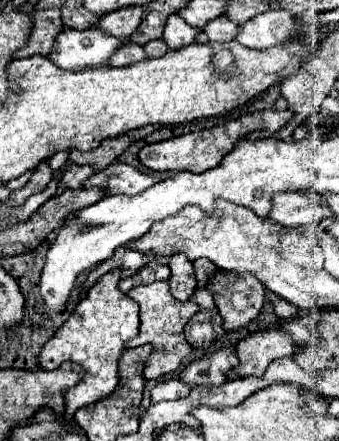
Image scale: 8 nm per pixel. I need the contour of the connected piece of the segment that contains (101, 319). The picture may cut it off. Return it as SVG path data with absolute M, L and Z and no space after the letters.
M111 270L101 276L87 292L87 296L77 304L69 320L55 332L55 336L43 346L39 354L41 368L55 370L63 362L71 360L87 370L87 378L83 378L81 384L65 390L65 418L71 418L75 410L95 404L115 392L119 384L117 362L125 352L125 342L139 334L139 304L135 304L135 300L119 290L121 274L123 270Z

